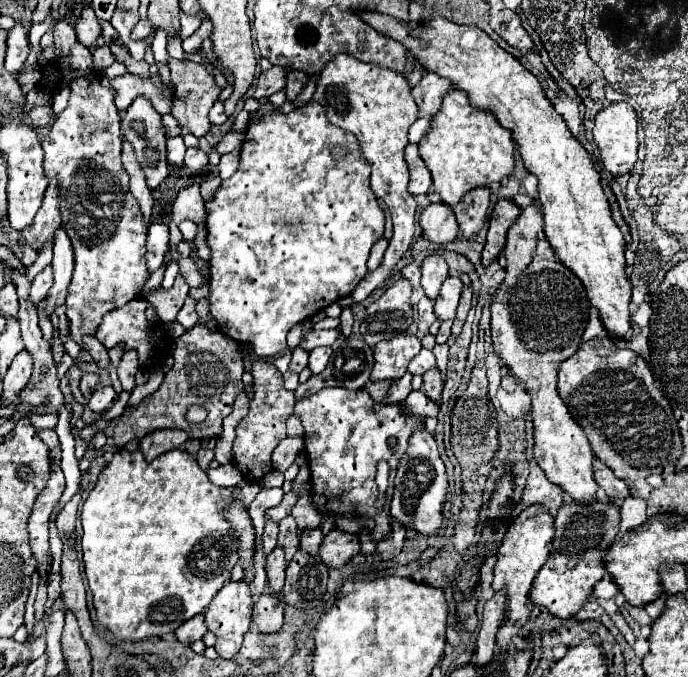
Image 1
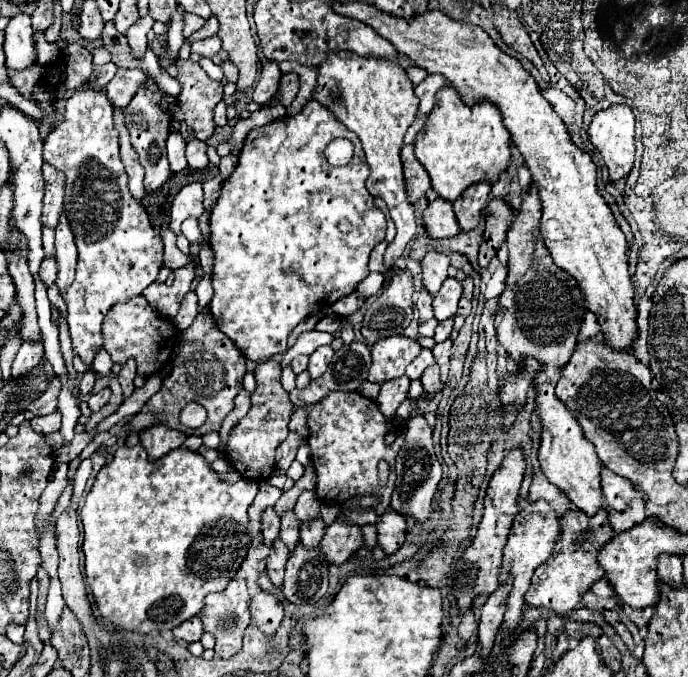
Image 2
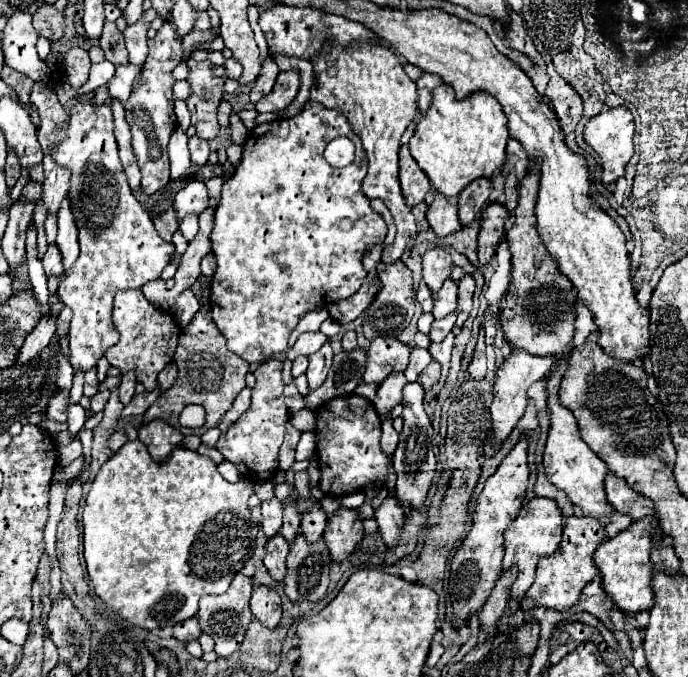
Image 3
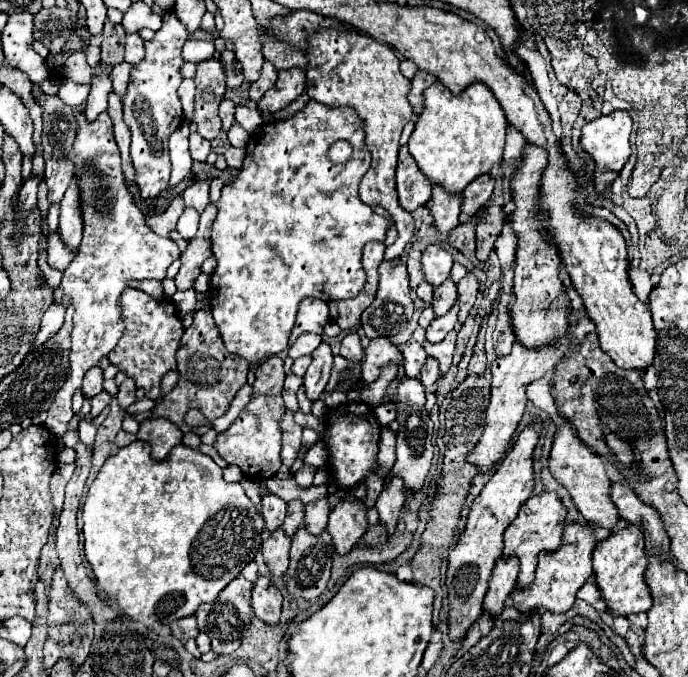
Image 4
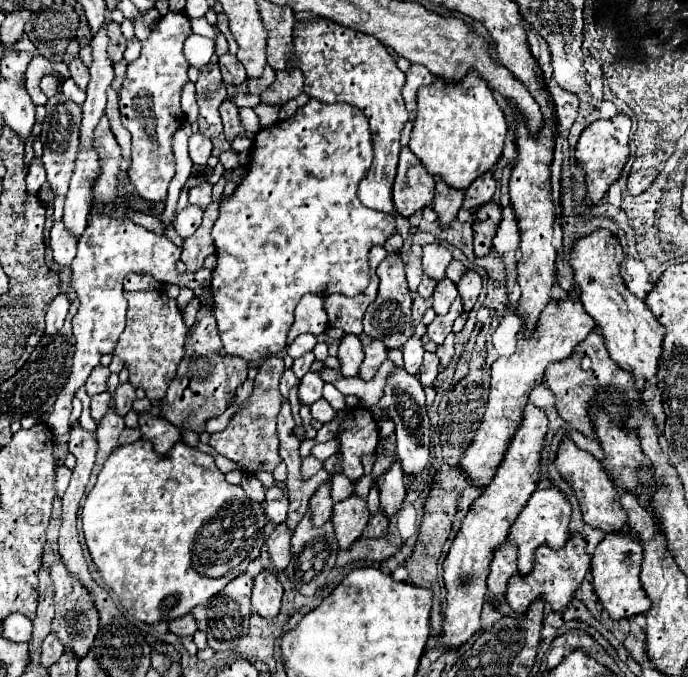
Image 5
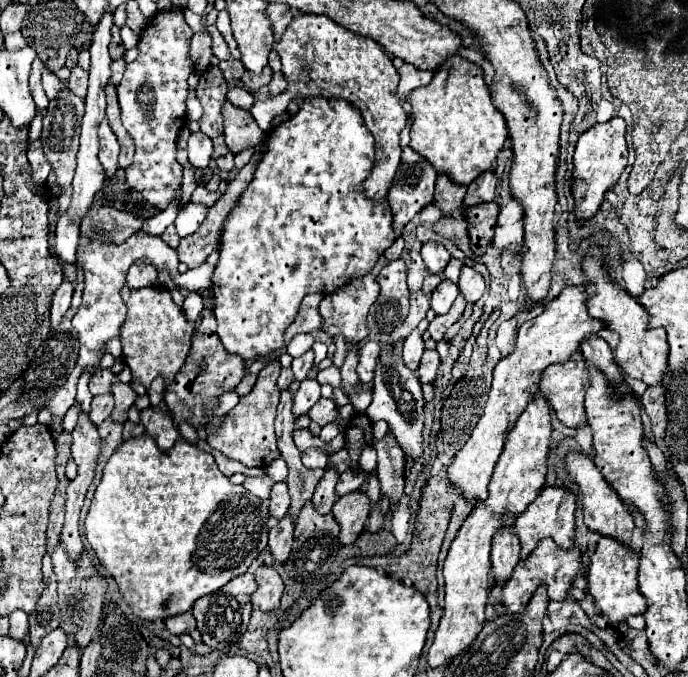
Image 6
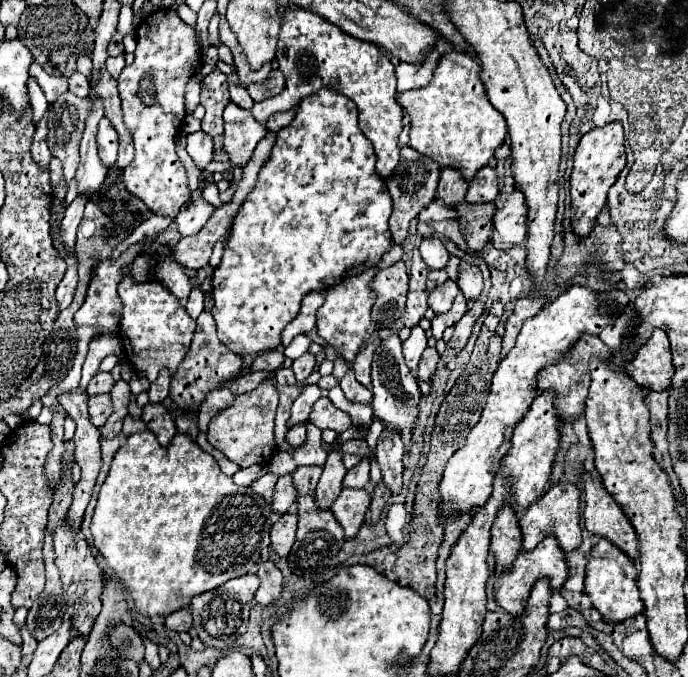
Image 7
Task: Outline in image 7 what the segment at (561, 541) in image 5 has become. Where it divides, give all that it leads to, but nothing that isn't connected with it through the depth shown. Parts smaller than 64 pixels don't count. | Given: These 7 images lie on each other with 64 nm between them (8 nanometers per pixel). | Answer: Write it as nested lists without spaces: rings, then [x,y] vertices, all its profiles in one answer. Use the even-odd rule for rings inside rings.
[[[570,482],[554,484],[538,502],[534,502],[526,514],[520,518],[522,528],[522,548],[532,550],[546,536],[556,536],[564,552],[572,552],[582,544],[580,530],[580,488]]]

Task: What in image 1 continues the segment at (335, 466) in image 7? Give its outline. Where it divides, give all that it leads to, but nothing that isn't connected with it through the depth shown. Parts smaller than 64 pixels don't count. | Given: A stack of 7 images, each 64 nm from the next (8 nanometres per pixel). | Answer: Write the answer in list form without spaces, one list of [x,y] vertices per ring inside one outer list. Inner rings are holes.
[[[320,526],[318,528],[312,528],[312,530],[306,528],[300,534],[300,548],[304,552],[308,552],[308,554],[316,554],[318,548],[320,548],[320,544],[322,544],[322,538],[324,538],[324,534],[322,534]]]

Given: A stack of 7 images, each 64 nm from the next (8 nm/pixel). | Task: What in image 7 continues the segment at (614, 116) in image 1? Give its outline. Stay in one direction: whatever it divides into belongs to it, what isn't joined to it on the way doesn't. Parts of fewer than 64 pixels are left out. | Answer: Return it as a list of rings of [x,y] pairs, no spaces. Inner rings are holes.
[[[610,122],[602,128],[594,128],[582,136],[576,154],[574,154],[574,170],[570,176],[570,202],[572,202],[572,230],[584,240],[590,236],[596,226],[596,218],[606,204],[606,194],[610,186],[616,182],[618,174],[626,166],[624,154],[624,128],[620,122]]]

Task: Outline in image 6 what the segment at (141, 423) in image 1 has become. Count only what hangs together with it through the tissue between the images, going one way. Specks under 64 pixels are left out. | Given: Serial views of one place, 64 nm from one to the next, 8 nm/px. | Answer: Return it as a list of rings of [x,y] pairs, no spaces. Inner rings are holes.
[[[204,308],[198,316],[198,324],[196,330],[192,334],[192,346],[190,352],[180,368],[180,372],[176,374],[174,382],[168,384],[166,388],[166,404],[170,408],[170,412],[174,414],[174,424],[180,422],[190,422],[194,428],[200,428],[200,424],[204,424],[208,420],[206,410],[214,408],[218,402],[218,396],[224,390],[234,390],[236,384],[244,378],[246,370],[244,370],[244,360],[236,354],[230,354],[222,348],[222,342],[216,334],[216,318],[214,312]]]

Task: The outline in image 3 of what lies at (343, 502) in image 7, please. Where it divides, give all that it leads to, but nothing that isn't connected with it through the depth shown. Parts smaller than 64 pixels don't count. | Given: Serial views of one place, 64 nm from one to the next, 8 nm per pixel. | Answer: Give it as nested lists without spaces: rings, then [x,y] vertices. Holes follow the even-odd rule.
[[[340,506],[328,520],[322,538],[326,540],[328,550],[336,562],[348,558],[364,538],[364,526],[358,510]]]

